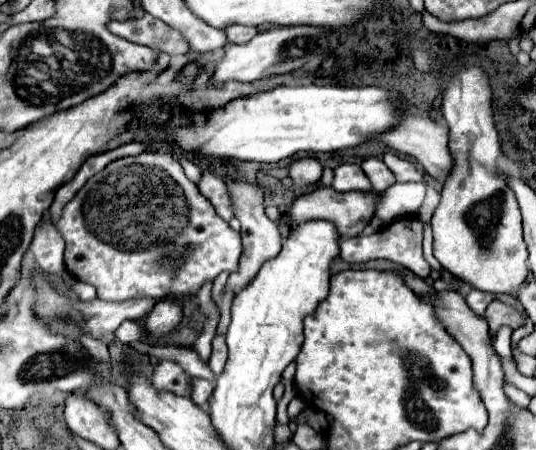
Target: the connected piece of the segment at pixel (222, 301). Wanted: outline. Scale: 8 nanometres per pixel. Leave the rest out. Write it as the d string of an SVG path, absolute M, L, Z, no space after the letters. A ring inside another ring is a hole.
M222 272L213 282L212 298L216 302L220 311L220 321L218 323L216 334L226 335L227 328L231 322L231 306L234 297L231 297L233 293L229 293L225 290L226 282L229 277L229 273Z

